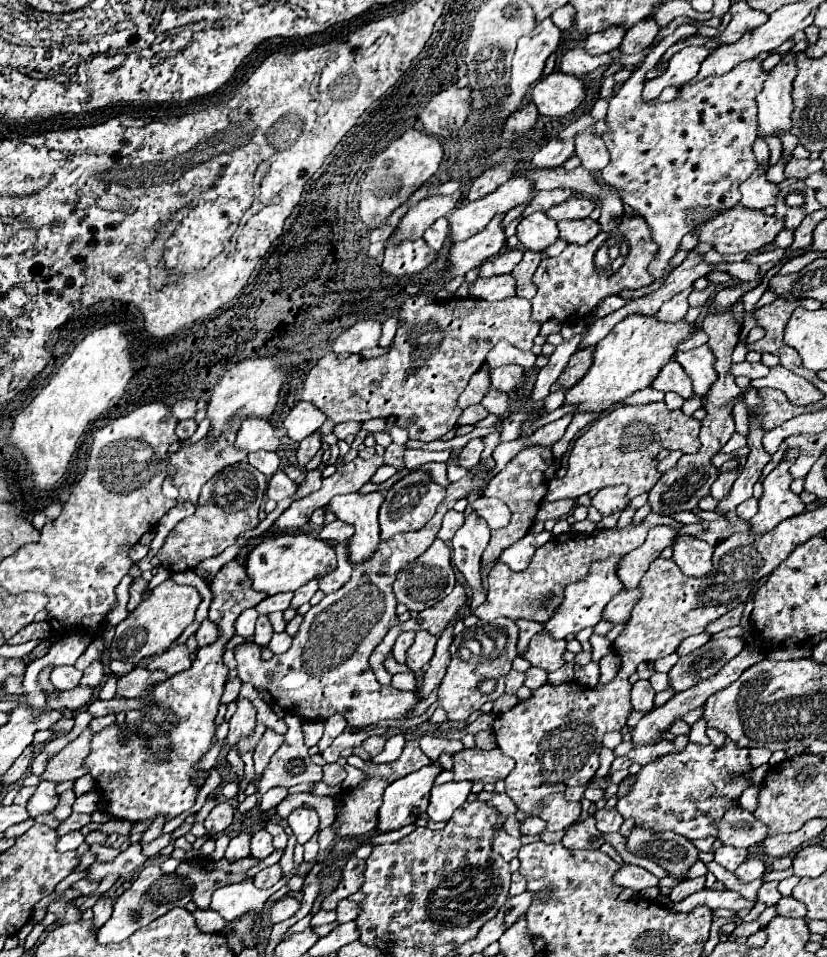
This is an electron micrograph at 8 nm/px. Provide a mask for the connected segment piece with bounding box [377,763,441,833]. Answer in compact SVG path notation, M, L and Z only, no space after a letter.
M435 763L391 783L383 795L383 805L377 817L377 831L397 831L423 817L429 807L429 791L439 773L441 767Z

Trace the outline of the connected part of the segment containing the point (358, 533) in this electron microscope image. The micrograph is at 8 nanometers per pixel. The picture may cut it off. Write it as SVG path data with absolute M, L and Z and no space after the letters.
M379 491L373 493L347 493L337 495L329 501L327 509L341 521L347 521L355 527L355 535L349 539L349 557L353 563L369 559L379 543L379 523L377 513L383 503Z

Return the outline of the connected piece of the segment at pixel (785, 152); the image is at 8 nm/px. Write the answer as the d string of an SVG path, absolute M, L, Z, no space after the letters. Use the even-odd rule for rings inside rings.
M780 133L779 138L782 142L782 157L784 159L790 160L792 158L792 152L794 148L798 145L799 141L797 137L793 136L791 133Z

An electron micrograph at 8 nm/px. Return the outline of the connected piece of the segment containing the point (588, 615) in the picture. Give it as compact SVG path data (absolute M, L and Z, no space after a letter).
M611 557L611 559L605 559L605 561L597 561L591 565L591 573L573 583L573 585L567 585L565 587L565 595L563 595L563 603L555 609L555 613L543 623L547 633L555 633L559 635L561 639L565 639L567 635L571 633L579 633L581 629L585 627L595 627L599 621L601 621L601 611L603 607L623 589L621 581L617 579L615 571L617 571L617 565L619 565L619 559L621 557Z

